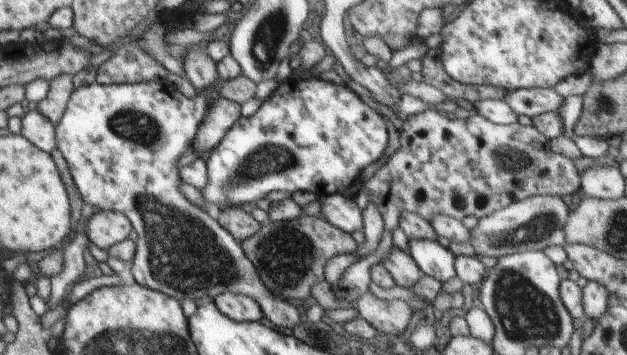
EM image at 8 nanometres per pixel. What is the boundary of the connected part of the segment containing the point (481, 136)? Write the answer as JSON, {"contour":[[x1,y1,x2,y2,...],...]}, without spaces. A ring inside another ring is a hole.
{"contour":[[429,108,424,112,411,114,401,124,400,142,400,150,375,174,371,174,371,178,362,180,362,189,367,192,369,201,372,201,378,207,378,212,384,216,383,235,376,252,369,257,363,257,348,268,339,284,334,286,338,297,348,302,357,301,369,292,371,266,385,263,390,258,394,250,391,235,400,226,398,214,404,209,410,209,427,221,442,213,459,221,467,215,481,219,496,210,511,206,514,201,532,195,566,196,580,189,580,175,575,169,574,161,552,152,550,140,534,126,521,126,517,122,513,125,494,124,478,113,472,113,466,120,461,120]]}

